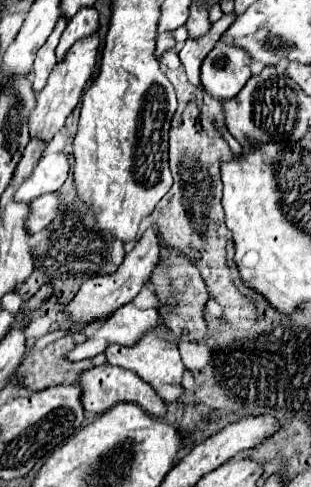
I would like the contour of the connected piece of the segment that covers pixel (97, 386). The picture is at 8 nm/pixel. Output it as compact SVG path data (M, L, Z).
M104 364L104 366L84 370L78 378L78 386L82 388L82 396L80 396L82 408L88 414L102 414L104 410L108 410L120 402L138 404L144 412L148 412L152 416L162 416L166 412L166 404L160 400L160 396L154 392L154 388L150 384L146 384L144 380L140 380L134 372L128 372L124 368Z

